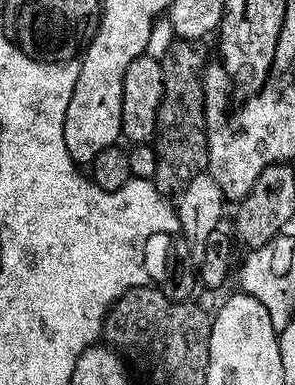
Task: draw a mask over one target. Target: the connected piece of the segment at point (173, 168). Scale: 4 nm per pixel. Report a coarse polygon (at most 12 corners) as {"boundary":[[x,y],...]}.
{"boundary":[[202,41],[163,57],[157,192],[178,199],[207,167]]}

